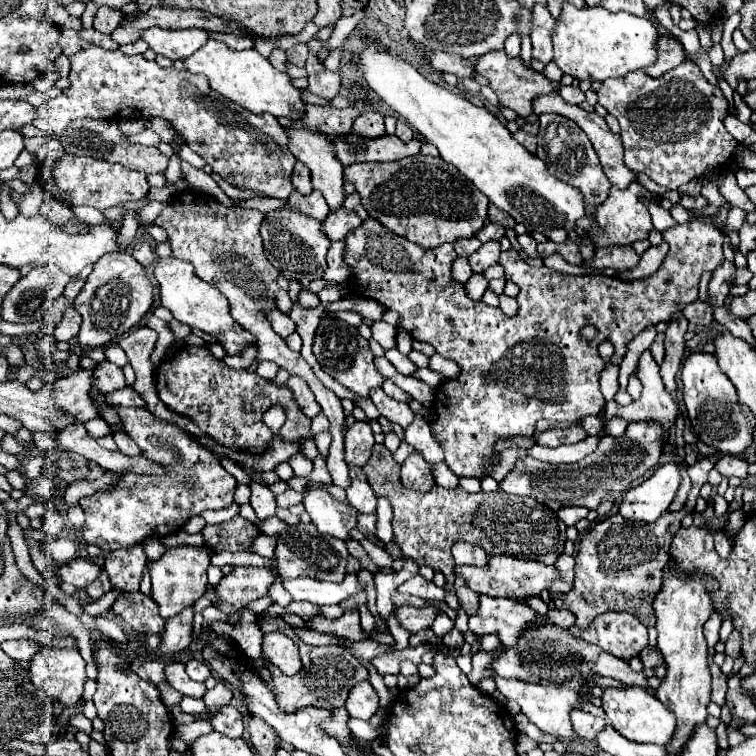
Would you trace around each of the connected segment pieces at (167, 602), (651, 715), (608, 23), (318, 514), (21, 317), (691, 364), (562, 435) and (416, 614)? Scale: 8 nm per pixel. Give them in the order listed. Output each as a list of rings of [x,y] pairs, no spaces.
[[[188,545],[172,547],[158,561],[148,563],[148,573],[152,579],[152,599],[158,603],[162,619],[170,619],[178,615],[182,609],[192,607],[204,595],[208,587],[208,579],[206,579],[208,565],[210,565],[208,549],[188,547]]]
[[[604,687],[602,689],[602,709],[606,713],[606,717],[610,719],[610,725],[620,733],[624,735],[626,739],[630,741],[636,741],[636,743],[656,743],[656,745],[666,745],[668,739],[672,739],[672,733],[674,733],[674,727],[676,727],[676,721],[674,721],[674,715],[646,689],[642,687],[624,687],[624,689],[618,689],[618,687]]]
[[[564,3],[552,31],[556,65],[578,81],[604,81],[612,75],[626,75],[628,71],[648,67],[648,63],[656,61],[656,41],[656,27],[648,19],[624,11],[612,13],[600,5],[578,9],[572,3]]]
[[[306,489],[304,507],[322,535],[332,535],[336,539],[348,541],[350,531],[358,525],[358,511],[348,503],[332,499],[332,495],[324,489]]]
[[[54,265],[34,267],[22,277],[2,301],[2,317],[14,323],[30,323],[42,319],[54,301],[62,295],[70,275]]]
[[[692,353],[682,365],[682,383],[684,383],[684,403],[688,419],[694,427],[694,433],[706,443],[716,447],[720,453],[740,455],[752,443],[752,413],[738,401],[736,387],[720,371],[718,361],[710,353]]]
[[[572,425],[566,429],[544,429],[544,431],[536,431],[534,439],[538,445],[544,447],[556,448],[558,445],[566,445],[571,443],[578,443],[586,439],[586,431],[580,425]]]
[[[396,607],[392,615],[400,621],[404,629],[410,633],[418,633],[420,629],[428,629],[436,617],[438,609],[434,607]]]

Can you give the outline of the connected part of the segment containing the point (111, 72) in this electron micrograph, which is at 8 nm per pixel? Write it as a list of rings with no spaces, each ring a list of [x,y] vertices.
[[[62,31],[60,35],[62,51],[68,55],[70,67],[70,89],[64,89],[60,97],[50,99],[42,107],[42,117],[48,117],[50,133],[58,133],[58,129],[72,119],[128,119],[128,117],[164,117],[172,123],[176,133],[182,135],[186,145],[196,151],[206,163],[212,167],[216,175],[232,183],[234,187],[252,189],[264,193],[266,197],[286,199],[294,187],[290,181],[292,167],[296,157],[288,151],[288,137],[284,135],[284,127],[278,123],[274,115],[256,115],[244,107],[236,107],[236,103],[228,103],[228,99],[220,99],[208,91],[208,81],[202,75],[192,75],[190,71],[178,71],[174,67],[160,67],[156,61],[148,61],[142,55],[124,55],[122,51],[106,51],[96,47],[84,39],[80,39],[78,31]]]

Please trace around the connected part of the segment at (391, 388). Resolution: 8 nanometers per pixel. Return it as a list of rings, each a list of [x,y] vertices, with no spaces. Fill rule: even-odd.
[[[386,379],[384,381],[384,387],[382,387],[386,393],[388,393],[388,397],[392,397],[392,399],[398,399],[398,401],[402,401],[402,403],[410,403],[412,401],[412,397],[408,395],[408,393],[404,393],[400,387],[396,387],[390,379]]]

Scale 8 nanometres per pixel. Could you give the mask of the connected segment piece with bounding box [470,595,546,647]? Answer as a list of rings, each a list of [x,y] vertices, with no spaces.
[[[482,595],[478,611],[470,617],[470,631],[476,635],[496,633],[506,647],[516,647],[520,627],[524,627],[524,623],[534,623],[536,619],[546,617],[540,617],[528,605]]]

